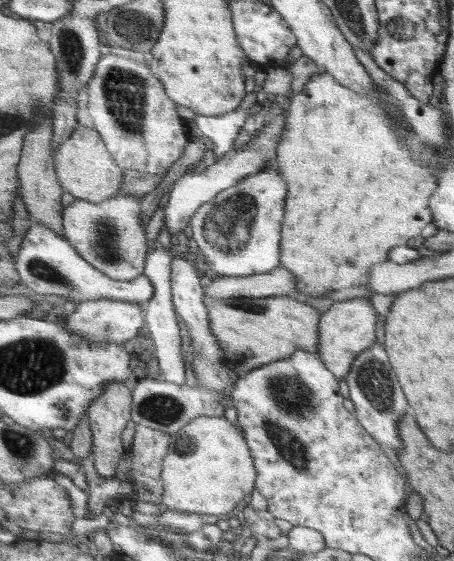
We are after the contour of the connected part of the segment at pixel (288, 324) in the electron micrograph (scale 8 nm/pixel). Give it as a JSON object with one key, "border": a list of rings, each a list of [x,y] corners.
{"border":[[[204,296],[204,304],[208,309],[210,330],[224,353],[226,366],[235,371],[238,379],[277,360],[288,359],[301,348],[315,355],[319,352],[321,314],[296,296],[226,300]]]}

